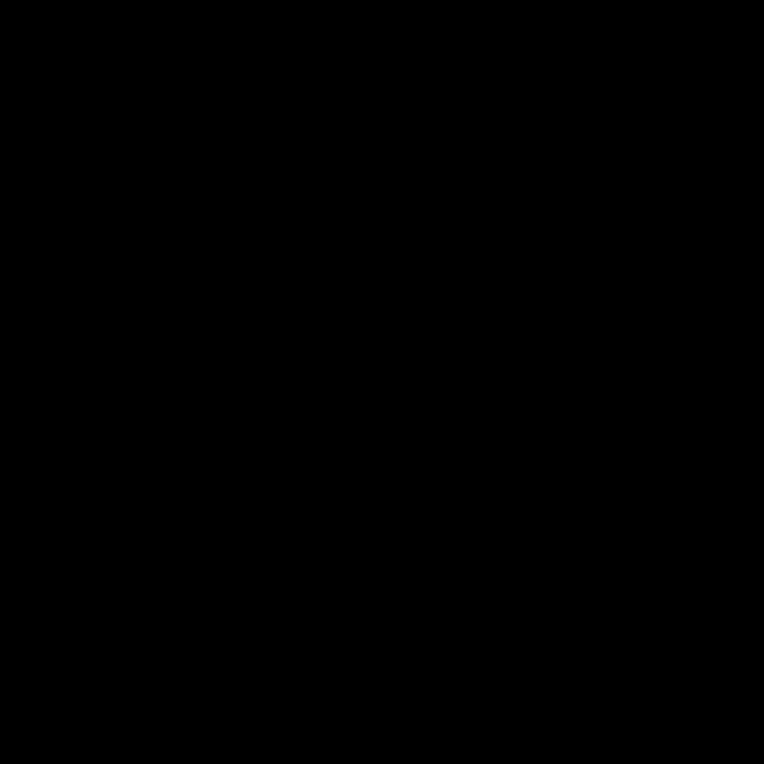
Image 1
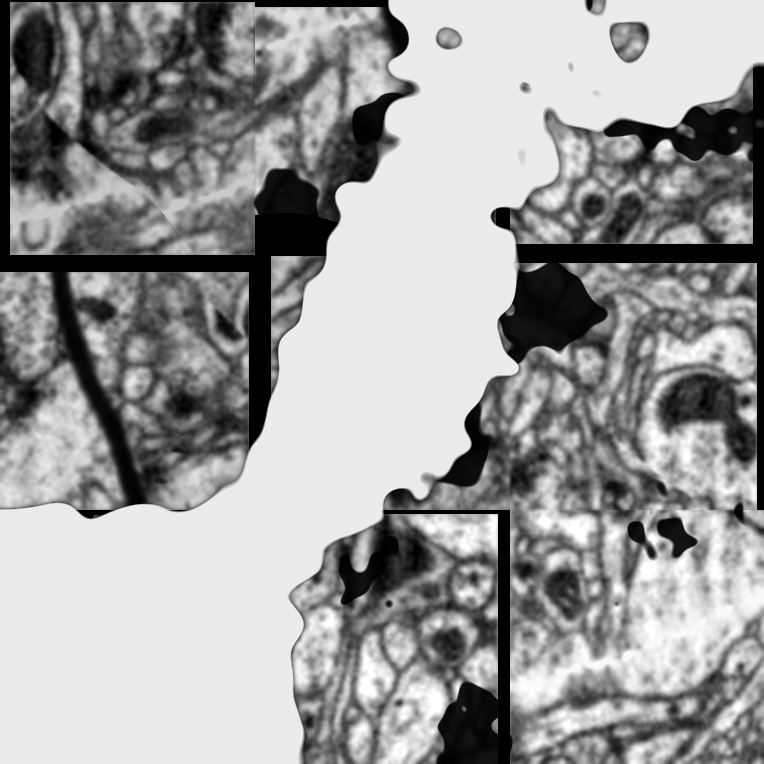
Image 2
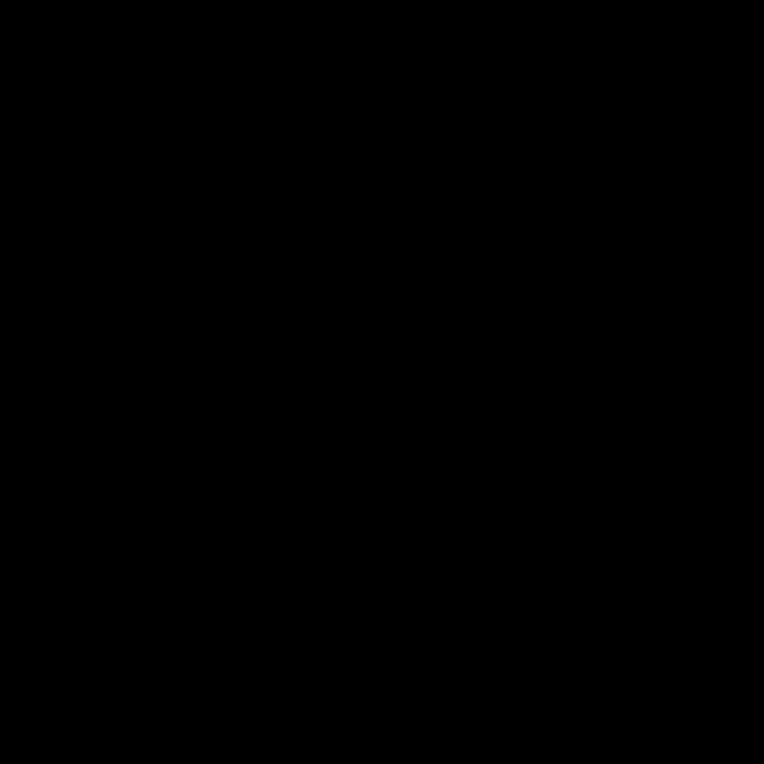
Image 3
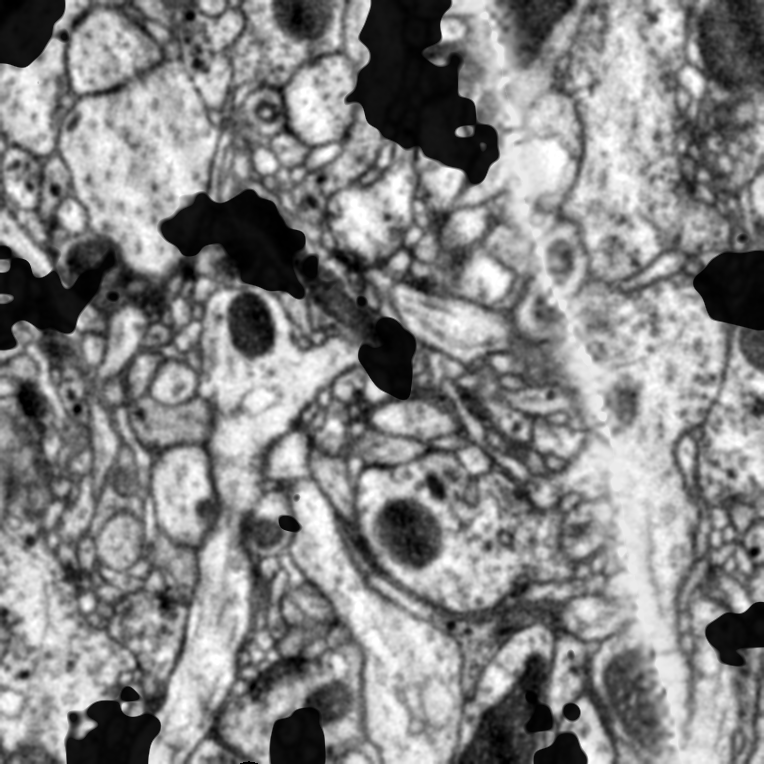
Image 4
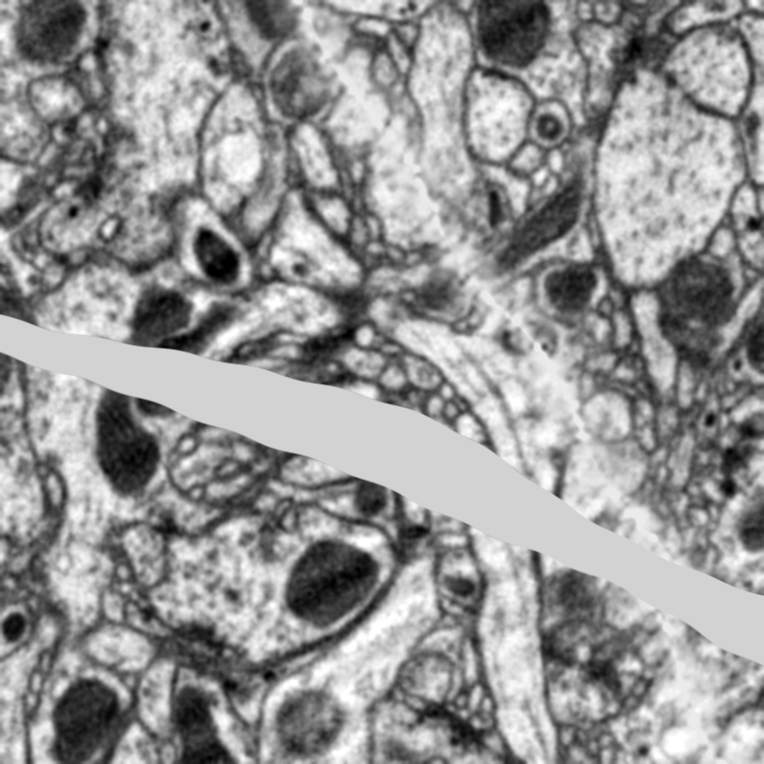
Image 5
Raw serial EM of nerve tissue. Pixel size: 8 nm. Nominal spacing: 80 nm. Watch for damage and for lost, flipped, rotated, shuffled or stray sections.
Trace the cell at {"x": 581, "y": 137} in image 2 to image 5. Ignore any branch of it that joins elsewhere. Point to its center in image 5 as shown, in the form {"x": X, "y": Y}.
{"x": 497, "y": 111}

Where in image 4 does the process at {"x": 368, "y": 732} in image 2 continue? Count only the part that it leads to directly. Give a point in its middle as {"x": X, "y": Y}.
{"x": 466, "y": 227}

